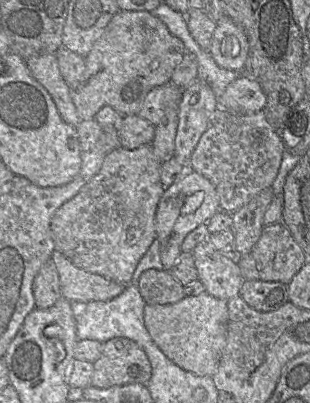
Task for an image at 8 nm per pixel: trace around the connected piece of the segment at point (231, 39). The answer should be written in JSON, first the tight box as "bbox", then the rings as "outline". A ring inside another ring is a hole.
{"bbox":[208,17,248,74],"outline":[[[223,17],[216,23],[208,52],[219,67],[243,74],[248,54],[244,30],[229,17]]]}

